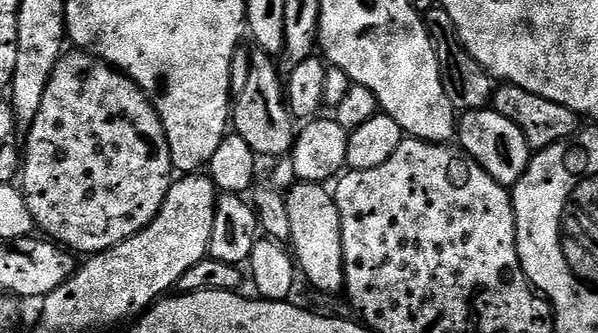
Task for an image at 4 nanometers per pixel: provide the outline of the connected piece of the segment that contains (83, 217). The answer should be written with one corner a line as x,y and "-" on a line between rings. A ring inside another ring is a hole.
72,49
61,55
58,65
46,85
46,93
42,96
42,105
38,108
38,117
34,117
34,125
30,125
25,139
28,140
22,143
22,170
18,176
18,183
23,190
24,200
34,217
36,226
52,242
59,243
61,247
66,247
69,251
79,253
84,257
110,249
114,245
134,237
134,233
138,233
146,225
150,225
150,221
154,221
154,217
162,209
162,201
166,201
166,193
174,182
170,145
166,141
162,121
156,110
152,108
152,102
142,93
142,89
138,89
138,85
133,79
129,79
116,68
108,66
86,51

